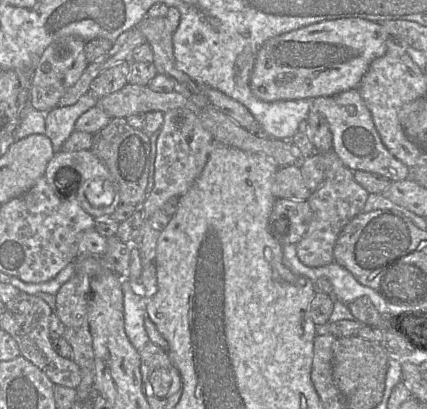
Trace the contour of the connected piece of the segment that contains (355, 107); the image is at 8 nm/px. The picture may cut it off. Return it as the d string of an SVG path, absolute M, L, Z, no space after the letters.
M350 89L333 96L311 99L310 109L320 113L327 120L333 137L333 150L352 171L362 170L380 174L392 182L411 176L411 168L394 157L383 144L375 127L372 115L358 89Z

